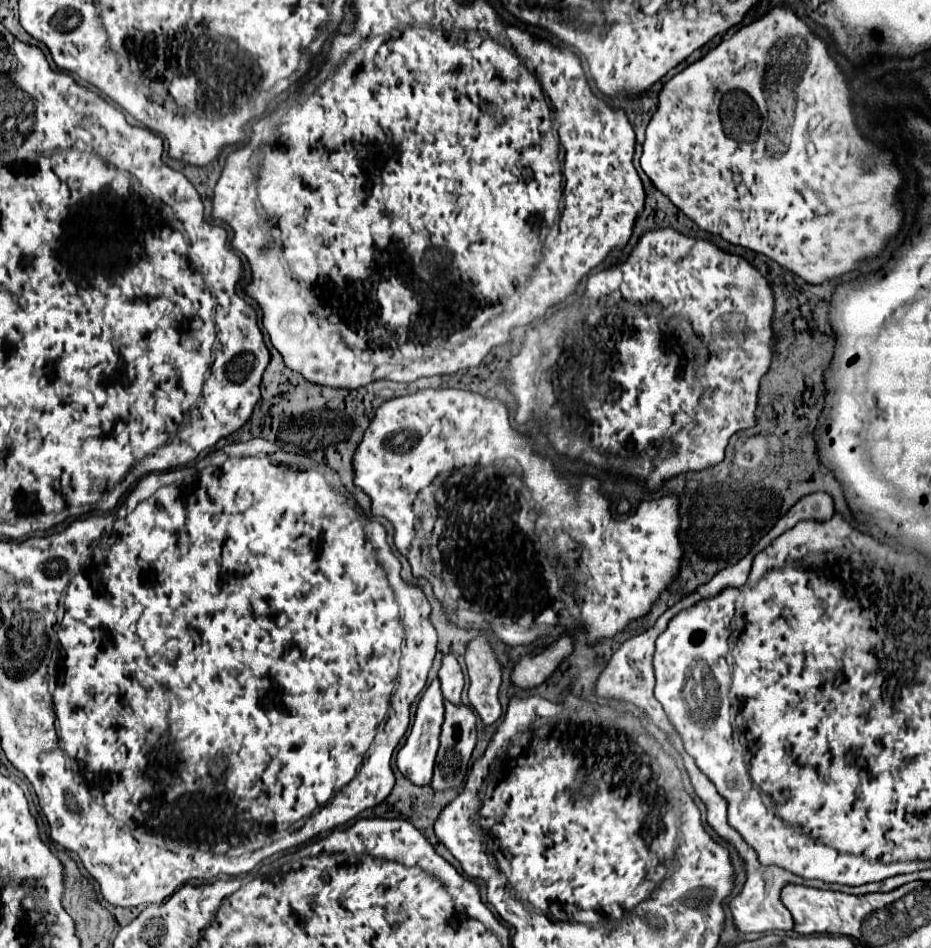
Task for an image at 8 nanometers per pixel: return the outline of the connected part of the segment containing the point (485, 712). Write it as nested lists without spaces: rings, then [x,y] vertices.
[[[485,636],[471,640],[465,654],[467,672],[471,678],[469,702],[485,726],[491,726],[501,716],[497,692],[501,686],[501,666]]]

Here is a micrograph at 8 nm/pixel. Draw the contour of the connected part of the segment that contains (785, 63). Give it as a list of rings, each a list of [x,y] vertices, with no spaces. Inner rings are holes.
[[[773,8],[767,16],[759,18],[759,22],[753,22],[753,24],[741,28],[739,32],[735,32],[729,40],[723,40],[715,50],[711,50],[707,56],[697,60],[695,64],[687,66],[683,72],[675,74],[661,88],[657,110],[655,110],[651,122],[647,124],[647,132],[645,132],[641,168],[651,178],[655,188],[661,190],[693,222],[697,222],[699,228],[703,228],[711,234],[717,234],[735,246],[743,246],[743,248],[749,248],[749,250],[769,256],[771,260],[789,268],[793,274],[801,276],[809,284],[821,284],[825,280],[831,280],[835,276],[851,272],[851,270],[855,270],[855,264],[861,258],[877,256],[885,248],[887,240],[899,232],[899,226],[903,222],[903,212],[901,212],[901,206],[897,200],[897,188],[903,182],[903,176],[893,166],[893,154],[885,152],[883,148],[875,148],[875,144],[871,144],[869,140],[865,140],[857,132],[855,118],[851,112],[851,94],[849,94],[845,76],[841,74],[837,64],[833,62],[826,42],[821,38],[811,36],[809,28],[793,14],[791,8]],[[769,108],[773,110],[773,123],[783,123],[782,131],[775,132],[773,124],[769,124]]]

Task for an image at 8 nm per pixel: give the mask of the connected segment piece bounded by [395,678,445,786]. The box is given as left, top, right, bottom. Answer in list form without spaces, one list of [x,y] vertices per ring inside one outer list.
[[[435,678],[427,690],[423,692],[419,704],[417,704],[417,712],[415,712],[415,720],[411,726],[411,732],[403,744],[403,748],[397,752],[397,768],[399,772],[411,780],[417,786],[427,786],[431,782],[433,776],[433,764],[435,764],[435,754],[439,748],[439,734],[441,734],[441,724],[443,724],[443,714],[445,714],[445,706],[443,706],[443,696],[441,696],[441,684]]]

